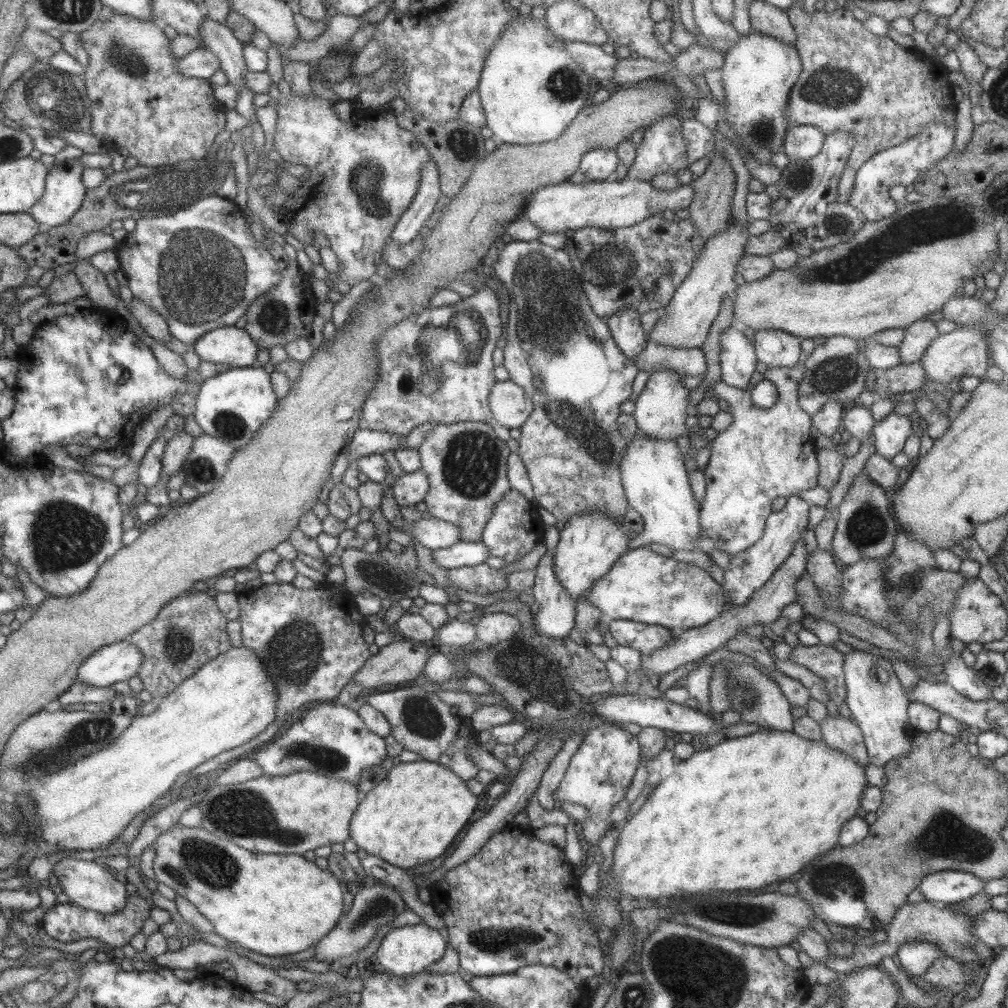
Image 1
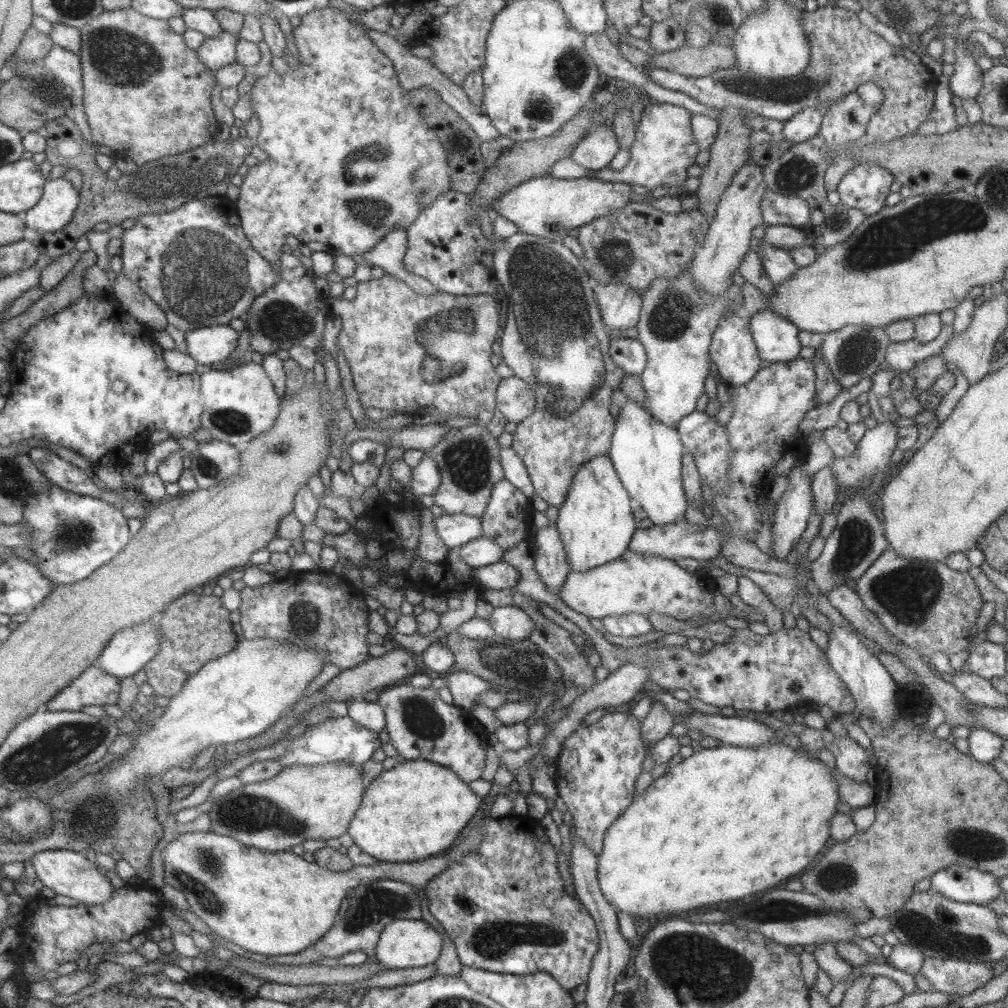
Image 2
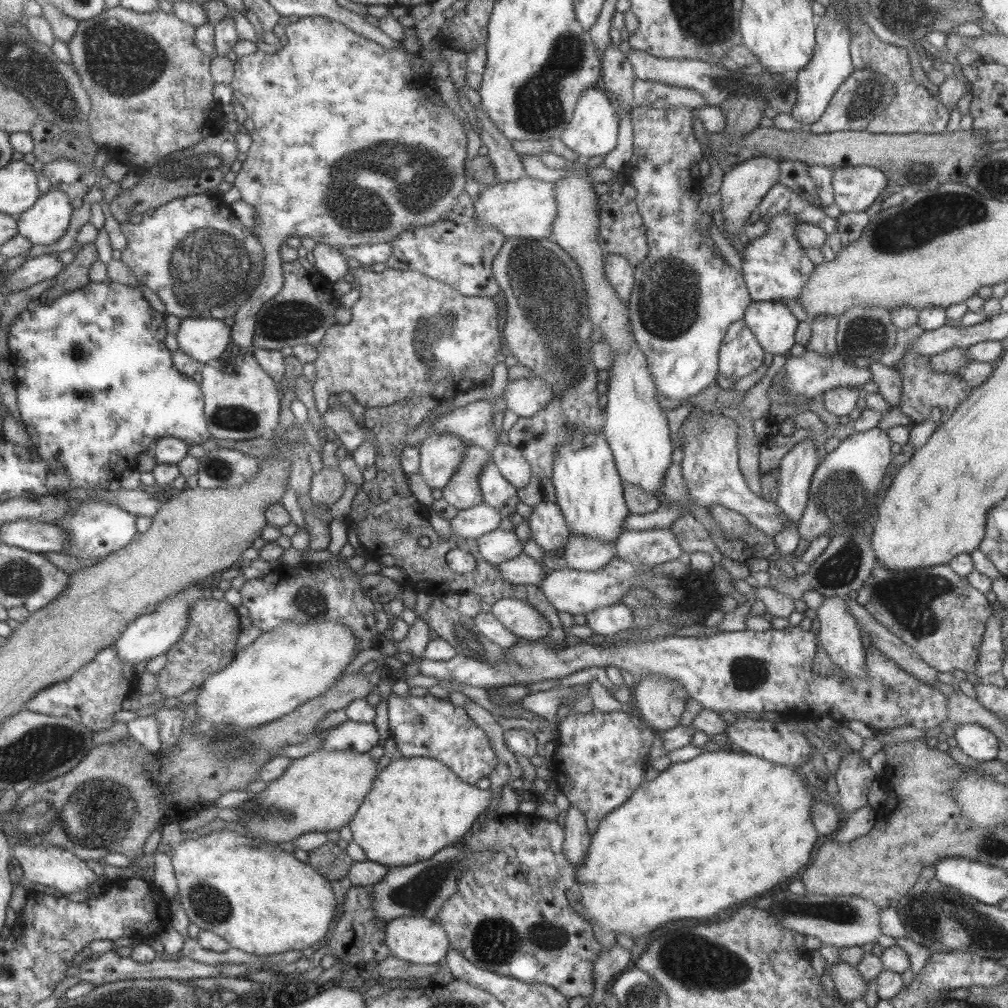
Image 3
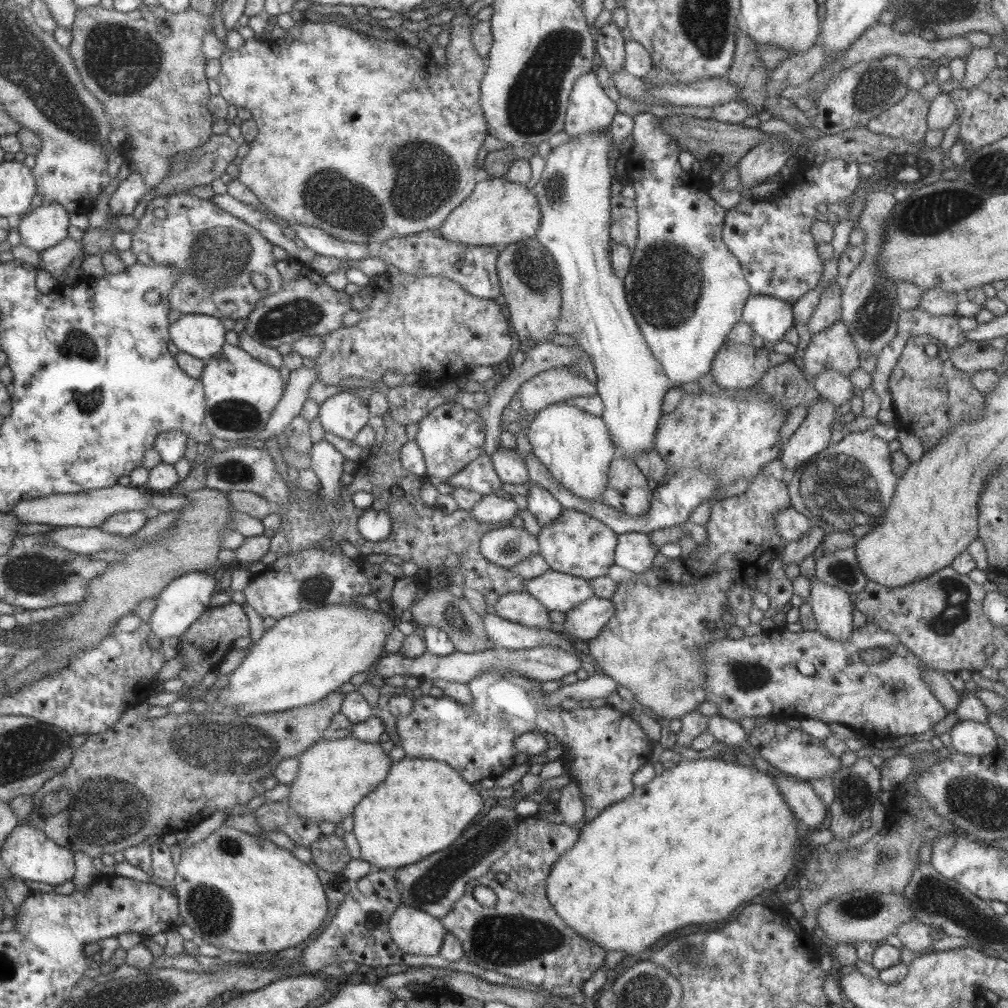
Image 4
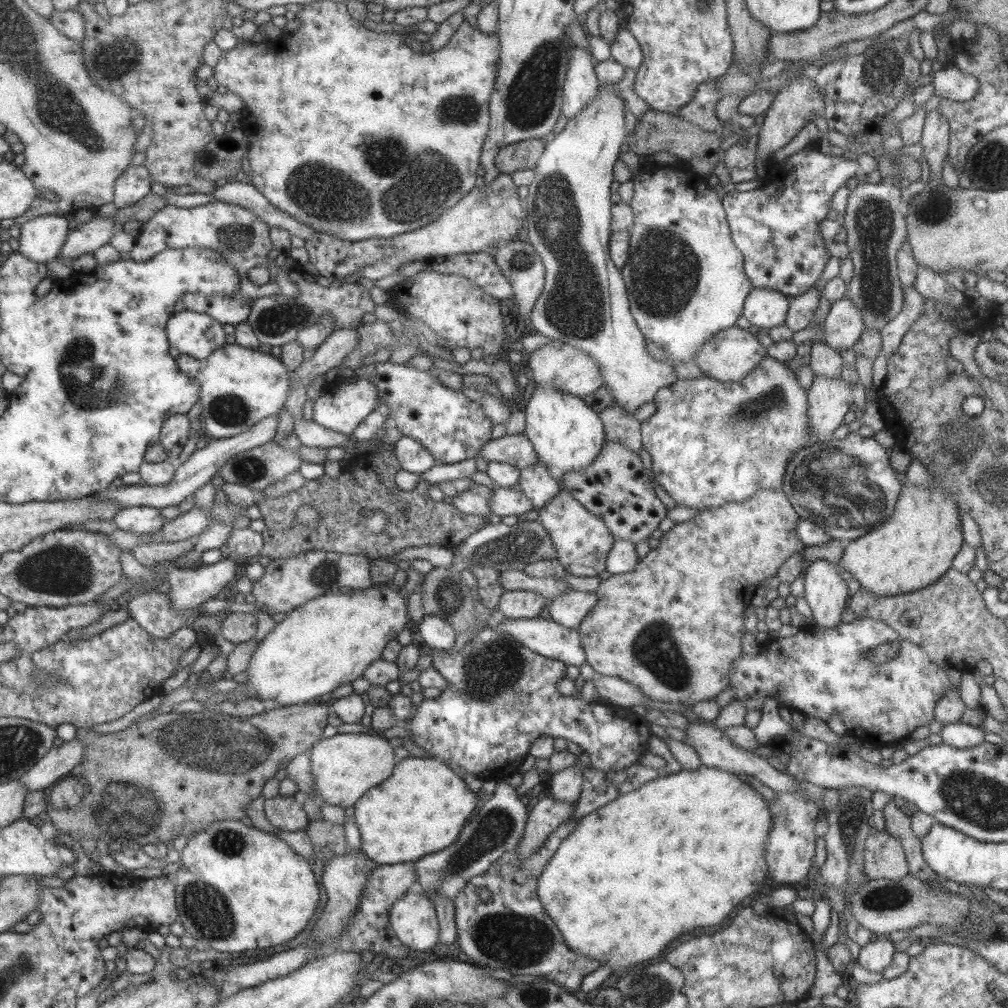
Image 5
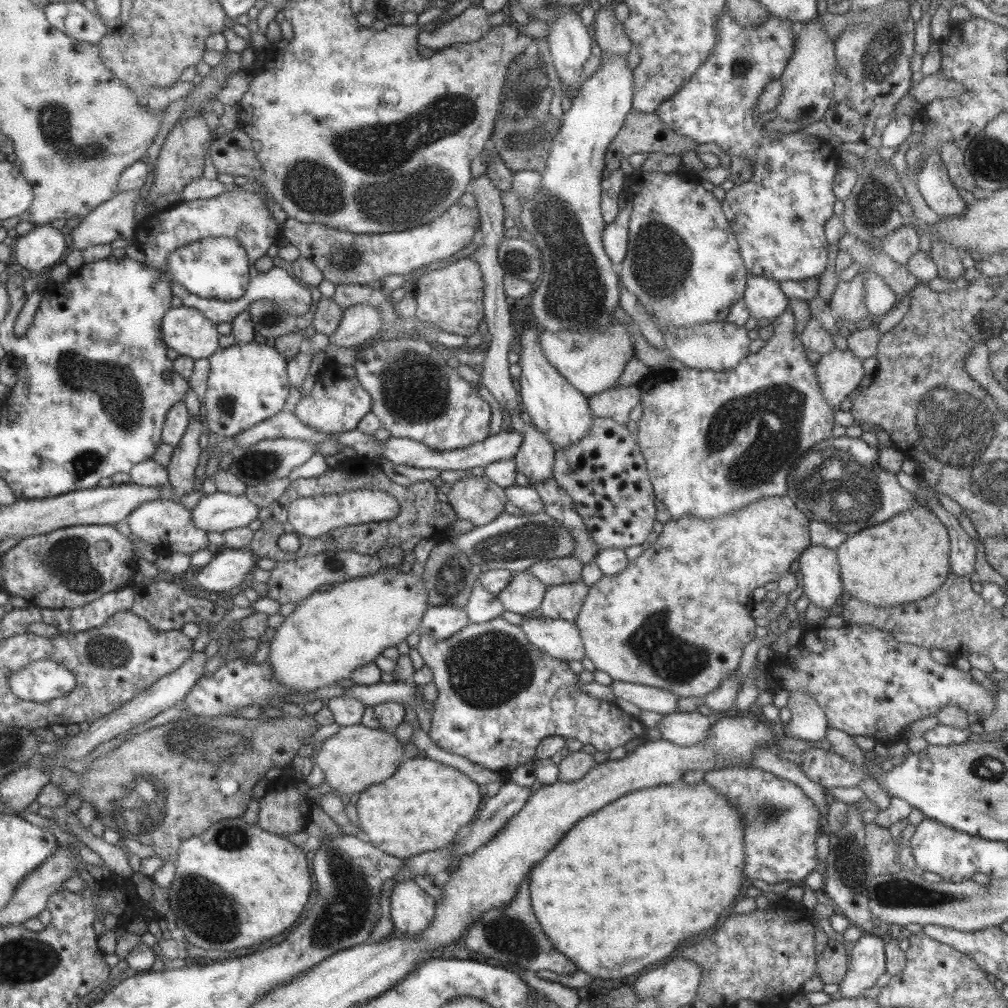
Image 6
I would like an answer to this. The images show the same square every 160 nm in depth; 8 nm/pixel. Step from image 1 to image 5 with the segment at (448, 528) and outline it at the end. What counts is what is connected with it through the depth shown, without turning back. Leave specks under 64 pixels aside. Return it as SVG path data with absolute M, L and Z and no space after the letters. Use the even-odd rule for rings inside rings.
M494 487L490 498L490 512L497 516L516 516L521 518L525 512L534 510L534 504L521 492L511 487Z

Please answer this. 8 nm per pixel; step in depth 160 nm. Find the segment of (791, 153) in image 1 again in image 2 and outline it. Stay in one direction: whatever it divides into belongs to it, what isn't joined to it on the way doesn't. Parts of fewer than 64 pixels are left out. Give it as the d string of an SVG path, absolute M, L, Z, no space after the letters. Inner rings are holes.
M810 108L803 111L799 110L783 122L783 129L781 130L783 140L789 142L790 145L811 140L817 134L823 116L824 112L821 112L821 110Z

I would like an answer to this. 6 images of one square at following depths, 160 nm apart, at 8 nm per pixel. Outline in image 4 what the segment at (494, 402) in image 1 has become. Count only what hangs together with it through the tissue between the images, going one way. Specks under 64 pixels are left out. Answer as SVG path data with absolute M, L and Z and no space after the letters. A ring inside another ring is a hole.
M565 365L534 374L517 390L523 410L533 413L553 403L595 393L595 383L589 382L585 376L569 372Z

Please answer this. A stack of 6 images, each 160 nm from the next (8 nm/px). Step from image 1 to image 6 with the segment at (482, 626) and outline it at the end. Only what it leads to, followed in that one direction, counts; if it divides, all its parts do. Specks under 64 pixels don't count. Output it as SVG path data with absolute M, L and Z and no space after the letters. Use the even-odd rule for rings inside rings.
M525 569L519 572L513 571L511 582L496 596L505 611L517 613L523 617L525 613L531 613L539 608L546 588Z

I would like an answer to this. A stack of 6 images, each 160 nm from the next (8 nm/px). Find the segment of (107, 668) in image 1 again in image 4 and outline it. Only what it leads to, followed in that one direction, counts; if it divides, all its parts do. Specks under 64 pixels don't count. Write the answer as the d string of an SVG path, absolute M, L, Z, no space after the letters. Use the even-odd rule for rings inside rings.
M208 572L183 573L165 586L158 594L156 605L149 617L147 636L152 644L169 637L179 638L201 614L210 607L209 599L215 591L215 578Z

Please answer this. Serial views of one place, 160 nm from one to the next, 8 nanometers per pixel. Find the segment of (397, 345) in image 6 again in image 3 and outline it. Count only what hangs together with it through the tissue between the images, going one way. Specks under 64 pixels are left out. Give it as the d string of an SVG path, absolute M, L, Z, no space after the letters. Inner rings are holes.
M449 433L425 437L417 446L420 454L417 473L429 488L442 489L460 465L462 454L469 445L469 442Z

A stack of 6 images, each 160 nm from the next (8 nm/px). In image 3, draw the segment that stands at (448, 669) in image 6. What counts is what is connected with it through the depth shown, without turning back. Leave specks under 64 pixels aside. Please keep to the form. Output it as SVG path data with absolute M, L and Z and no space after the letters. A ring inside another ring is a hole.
M392 692L387 704L390 738L393 738L399 756L434 758L471 785L495 768L498 758L488 736L468 718L464 708L447 698L439 699L429 694L414 697L409 693L397 696ZM592 708L585 713L574 713L571 710L559 720L556 726L555 762L553 763L553 780L557 790L563 793L568 802L583 813L589 834L595 832L599 822L609 812L622 805L642 783L644 772L649 767L650 746L657 734L645 721L621 711L601 712Z

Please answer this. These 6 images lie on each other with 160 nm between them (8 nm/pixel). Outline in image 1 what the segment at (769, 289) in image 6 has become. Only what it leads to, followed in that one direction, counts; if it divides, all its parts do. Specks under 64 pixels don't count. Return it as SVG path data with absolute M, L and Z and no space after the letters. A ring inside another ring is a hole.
M756 330L753 348L756 360L767 367L790 367L803 357L801 339L782 330Z

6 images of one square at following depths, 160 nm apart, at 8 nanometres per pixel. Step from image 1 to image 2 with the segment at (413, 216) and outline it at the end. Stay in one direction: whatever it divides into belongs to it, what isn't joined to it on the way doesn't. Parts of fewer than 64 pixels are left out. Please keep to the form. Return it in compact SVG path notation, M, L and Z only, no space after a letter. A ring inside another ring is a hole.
M400 228L388 232L375 246L369 247L369 250L362 254L363 260L369 262L371 266L378 266L385 273L402 280L417 294L432 295L438 291L437 287L422 276L410 273L402 263L408 243L409 229Z

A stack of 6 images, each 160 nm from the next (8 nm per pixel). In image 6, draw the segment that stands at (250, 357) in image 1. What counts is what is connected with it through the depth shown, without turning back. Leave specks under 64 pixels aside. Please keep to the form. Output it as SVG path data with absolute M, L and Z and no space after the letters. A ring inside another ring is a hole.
M186 306L169 307L160 324L165 347L193 360L205 360L219 349L215 324L201 312Z

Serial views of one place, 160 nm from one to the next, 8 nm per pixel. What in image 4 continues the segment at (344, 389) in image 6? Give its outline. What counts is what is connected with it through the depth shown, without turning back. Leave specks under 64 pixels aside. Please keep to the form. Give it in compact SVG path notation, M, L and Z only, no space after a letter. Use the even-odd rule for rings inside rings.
M337 391L318 405L316 418L325 432L352 441L369 416L365 401L351 391Z

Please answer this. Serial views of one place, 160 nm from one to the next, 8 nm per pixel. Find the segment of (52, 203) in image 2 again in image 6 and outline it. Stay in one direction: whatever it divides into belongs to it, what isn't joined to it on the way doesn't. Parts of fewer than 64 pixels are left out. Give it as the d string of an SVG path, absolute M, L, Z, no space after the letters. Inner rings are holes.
M49 224L35 225L13 242L15 260L29 273L39 274L59 263L65 250L66 230L57 230Z

